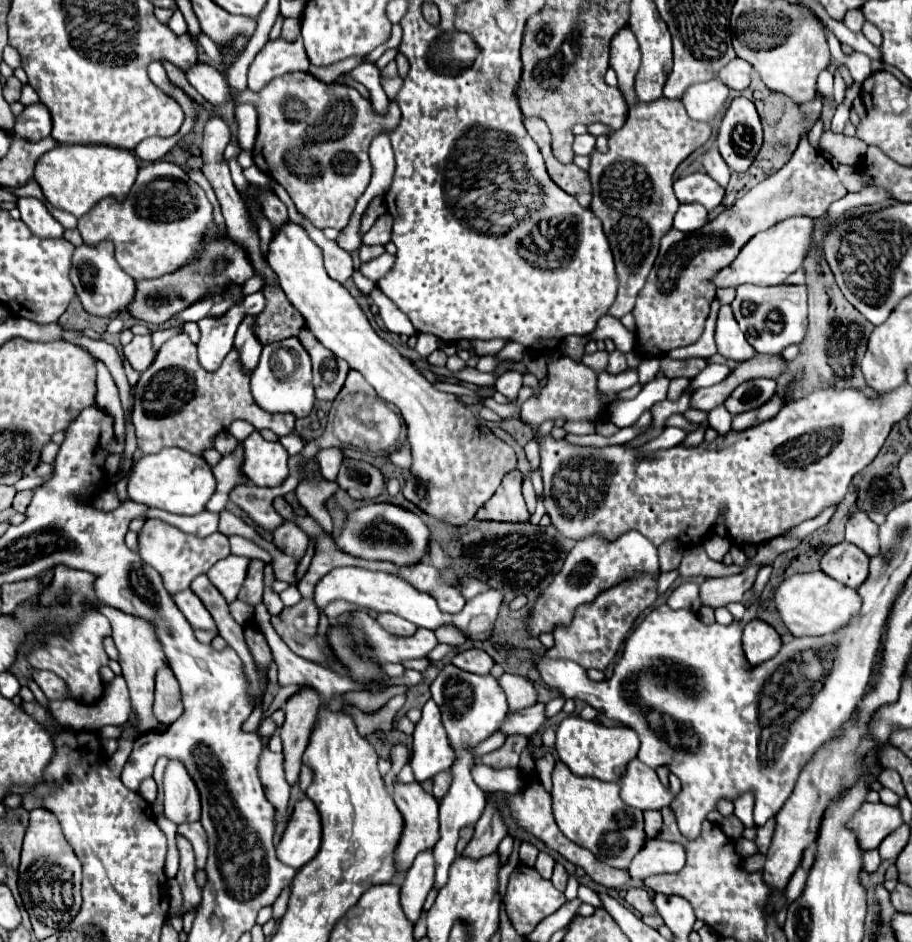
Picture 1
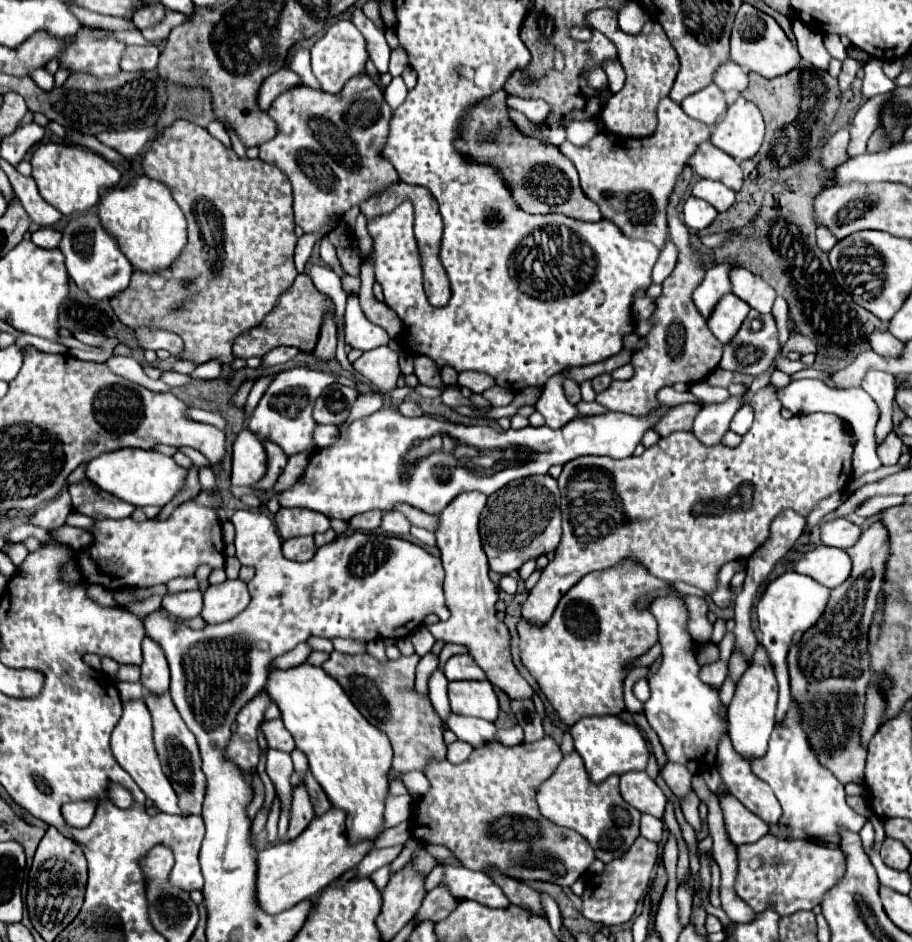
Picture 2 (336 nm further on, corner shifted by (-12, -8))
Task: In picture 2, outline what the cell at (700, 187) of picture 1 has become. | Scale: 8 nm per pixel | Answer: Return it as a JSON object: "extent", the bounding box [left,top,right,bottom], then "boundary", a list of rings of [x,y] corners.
{"extent":[693,179,735,211],"boundary":[[[699,179],[693,185],[693,195],[709,201],[717,211],[727,211],[735,201],[735,193],[731,189],[727,189],[719,181],[707,181],[707,179]]]}

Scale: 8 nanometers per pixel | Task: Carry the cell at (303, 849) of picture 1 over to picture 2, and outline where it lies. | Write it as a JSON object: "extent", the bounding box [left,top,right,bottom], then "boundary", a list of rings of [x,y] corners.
{"extent":[255,809,373,915],"boundary":[[[329,809],[325,815],[315,817],[311,825],[293,841],[277,843],[259,851],[259,875],[255,885],[255,899],[263,907],[263,911],[277,915],[285,909],[291,909],[303,899],[311,899],[319,895],[327,885],[339,879],[345,871],[357,867],[361,859],[373,849],[373,843],[347,843],[347,815],[339,809]]]}

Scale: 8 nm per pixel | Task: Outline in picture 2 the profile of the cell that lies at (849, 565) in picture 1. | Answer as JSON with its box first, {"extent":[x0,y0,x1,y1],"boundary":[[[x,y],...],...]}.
{"extent":[793,545,851,589],"boundary":[[[817,545],[815,549],[803,553],[793,567],[797,573],[815,579],[817,583],[833,589],[849,579],[851,559],[843,549]]]}

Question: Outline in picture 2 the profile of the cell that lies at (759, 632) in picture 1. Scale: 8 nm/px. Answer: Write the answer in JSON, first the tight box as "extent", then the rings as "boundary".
{"extent":[727,645,777,761],"boundary":[[[759,645],[755,651],[755,661],[743,673],[727,713],[731,743],[735,751],[743,755],[743,759],[747,761],[761,759],[767,753],[767,743],[775,727],[775,709],[777,709],[777,679],[775,679],[771,661],[767,659],[767,651],[763,649],[763,645]]]}

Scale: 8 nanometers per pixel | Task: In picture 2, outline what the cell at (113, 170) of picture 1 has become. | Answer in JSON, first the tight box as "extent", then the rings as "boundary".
{"extent":[31,143,121,215],"boundary":[[[41,143],[31,155],[31,167],[31,177],[35,179],[41,197],[63,215],[91,211],[99,201],[99,191],[103,187],[115,187],[121,181],[121,173],[105,157],[83,145],[71,143]]]}

